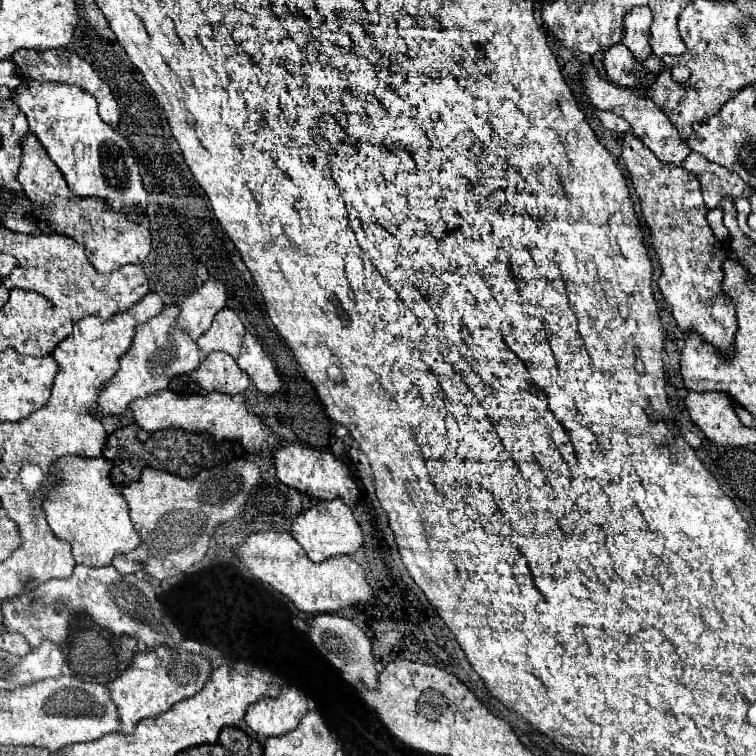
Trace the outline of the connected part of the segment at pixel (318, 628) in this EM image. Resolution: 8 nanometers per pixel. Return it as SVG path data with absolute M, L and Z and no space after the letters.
M316 614L314 618L308 618L306 636L316 646L316 650L340 672L340 676L346 678L346 682L354 686L358 680L362 680L368 688L378 686L378 670L374 668L372 642L364 634L364 630L360 630L352 620L338 614Z

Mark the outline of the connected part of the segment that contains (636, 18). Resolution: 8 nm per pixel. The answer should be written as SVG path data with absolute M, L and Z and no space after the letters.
M634 6L626 14L624 20L624 38L622 44L640 60L646 60L650 50L650 24L652 24L652 12L648 6Z

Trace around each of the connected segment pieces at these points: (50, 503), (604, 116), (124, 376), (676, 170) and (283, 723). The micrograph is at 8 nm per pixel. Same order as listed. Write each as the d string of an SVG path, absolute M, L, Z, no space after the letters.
M62 456L52 464L50 476L56 480L40 490L42 510L52 532L72 546L72 556L76 564L84 566L108 566L116 552L130 552L138 548L138 534L132 528L126 500L120 488L110 480L112 464L104 456L82 458L82 456Z
M598 112L598 118L600 118L602 126L608 128L608 130L622 132L622 134L630 132L630 124L626 124L626 120L622 120L622 118L616 116L616 114L610 114L610 112Z
M166 304L160 316L154 316L154 320L142 324L136 330L130 350L120 358L120 370L116 372L114 378L102 384L102 390L96 400L96 408L92 410L96 418L120 416L128 410L128 404L132 400L156 394L158 390L164 390L174 376L188 374L198 368L200 362L198 344L194 344L186 332L174 328L176 316L178 316L178 306Z
M626 134L622 142L622 158L630 172L634 190L642 204L642 214L650 230L650 244L660 260L662 276L660 292L684 334L696 332L724 356L734 350L736 316L732 302L722 294L722 262L726 260L724 246L716 242L708 222L706 204L702 200L700 182L682 166L662 164L634 134Z
M284 686L276 700L264 698L250 706L244 720L260 736L282 736L290 732L306 714L306 694L298 688Z

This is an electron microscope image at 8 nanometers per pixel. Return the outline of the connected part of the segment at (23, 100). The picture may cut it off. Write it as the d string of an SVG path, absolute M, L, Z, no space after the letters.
M24 82L16 88L14 102L26 114L30 130L38 136L48 156L60 168L70 192L78 198L100 198L108 210L140 222L146 216L148 192L144 190L130 144L98 116L96 100L78 86Z

